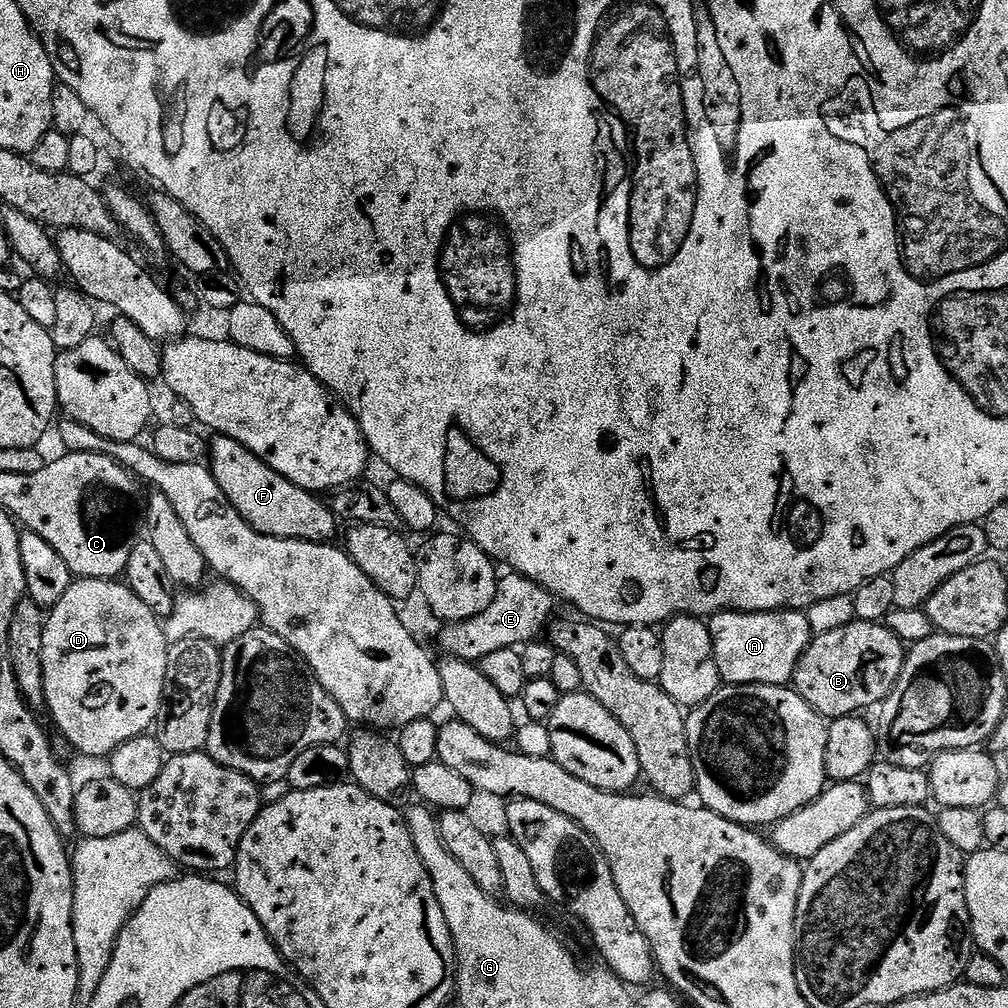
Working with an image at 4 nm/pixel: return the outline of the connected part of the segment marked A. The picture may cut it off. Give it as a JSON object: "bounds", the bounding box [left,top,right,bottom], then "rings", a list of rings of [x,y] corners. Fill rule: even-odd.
{"bounds":[707,610,814,686],"rings":[[[781,610],[778,612],[717,612],[715,616],[707,621],[710,630],[710,638],[712,639],[712,657],[716,659],[716,665],[720,671],[720,678],[724,684],[775,684],[784,686],[789,683],[796,675],[796,664],[804,657],[804,652],[812,643],[814,635],[807,615],[800,610]]]}

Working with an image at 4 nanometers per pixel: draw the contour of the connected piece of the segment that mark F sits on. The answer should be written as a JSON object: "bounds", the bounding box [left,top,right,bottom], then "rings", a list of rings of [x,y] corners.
{"bounds":[206,435,338,544],"rings":[[[213,435],[206,460],[212,469],[212,477],[218,482],[222,494],[242,514],[251,528],[274,538],[287,540],[308,540],[312,544],[335,541],[338,517],[317,493],[308,492],[282,474],[278,474],[269,464],[264,464],[246,446],[234,442],[234,438]]]}

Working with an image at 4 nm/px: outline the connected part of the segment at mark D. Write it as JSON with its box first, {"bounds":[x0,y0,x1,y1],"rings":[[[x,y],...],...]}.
{"bounds":[42,579,170,757],"rings":[[[77,579],[62,594],[62,598],[47,613],[44,622],[44,633],[42,634],[42,670],[44,671],[44,701],[46,710],[52,714],[52,720],[60,727],[60,732],[81,752],[84,756],[111,757],[112,752],[122,746],[122,742],[130,742],[130,738],[143,736],[155,725],[157,716],[160,715],[160,704],[164,701],[164,683],[166,682],[166,670],[168,669],[168,649],[170,641],[164,634],[164,624],[161,617],[155,616],[134,594],[127,583],[119,579],[114,580],[85,580]]]}

